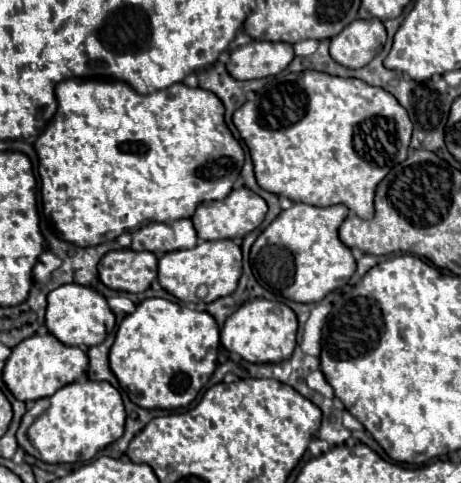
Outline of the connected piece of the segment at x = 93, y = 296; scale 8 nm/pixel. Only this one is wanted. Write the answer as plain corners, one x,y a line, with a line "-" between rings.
70,283
70,285
62,285
48,293
46,327
64,345
76,345
76,347
98,345
114,329
114,323
116,323
116,319
114,319
112,309
108,307
106,297
100,295
92,287

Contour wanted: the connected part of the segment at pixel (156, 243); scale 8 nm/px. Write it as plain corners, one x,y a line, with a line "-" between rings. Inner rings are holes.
180,219
174,223
150,223
138,231
132,233
132,245
134,251
150,251
156,255
178,251
178,249
190,249
198,245
198,233
190,219

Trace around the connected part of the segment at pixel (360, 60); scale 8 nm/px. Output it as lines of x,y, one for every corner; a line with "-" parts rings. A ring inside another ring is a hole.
356,19
332,37
330,55
348,69
368,65
386,43
386,27
380,19

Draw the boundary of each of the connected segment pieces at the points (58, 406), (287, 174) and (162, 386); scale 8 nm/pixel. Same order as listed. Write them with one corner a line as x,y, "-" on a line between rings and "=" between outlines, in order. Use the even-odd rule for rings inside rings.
78,381
58,389
50,397
38,399
22,417
16,437
18,437
18,445
28,455
44,463
84,463
84,461
92,461
92,457
98,451
102,451
106,445
118,441
124,433
124,423
126,423
126,409
122,397
108,381
=
302,71
302,73
290,73
290,75
276,75
266,79
264,87
256,93
248,95
248,101
234,113
234,125
240,131
240,137
244,139
244,143
250,149
252,161
254,161
254,173
258,179
258,185
270,193
276,195
284,195
292,201
300,201
300,203
308,203
314,207
330,207
330,205
346,205
350,211
354,211
358,217
362,219
370,219
374,217
374,193
378,183
390,173
390,169
398,163
402,163
406,159
408,147
410,147
410,137
412,137
412,121
406,113
406,109
402,109
402,105
396,101
396,97
392,93
388,93
382,87
372,87
366,85
360,79
344,79
344,77
334,77
322,71
=
152,297
144,299
134,313
122,319
116,331
114,345
110,349
110,369
120,381
120,387
128,393
132,403
144,409
180,409
188,407
212,377
218,361
218,347
220,327
210,313
196,311
168,299

